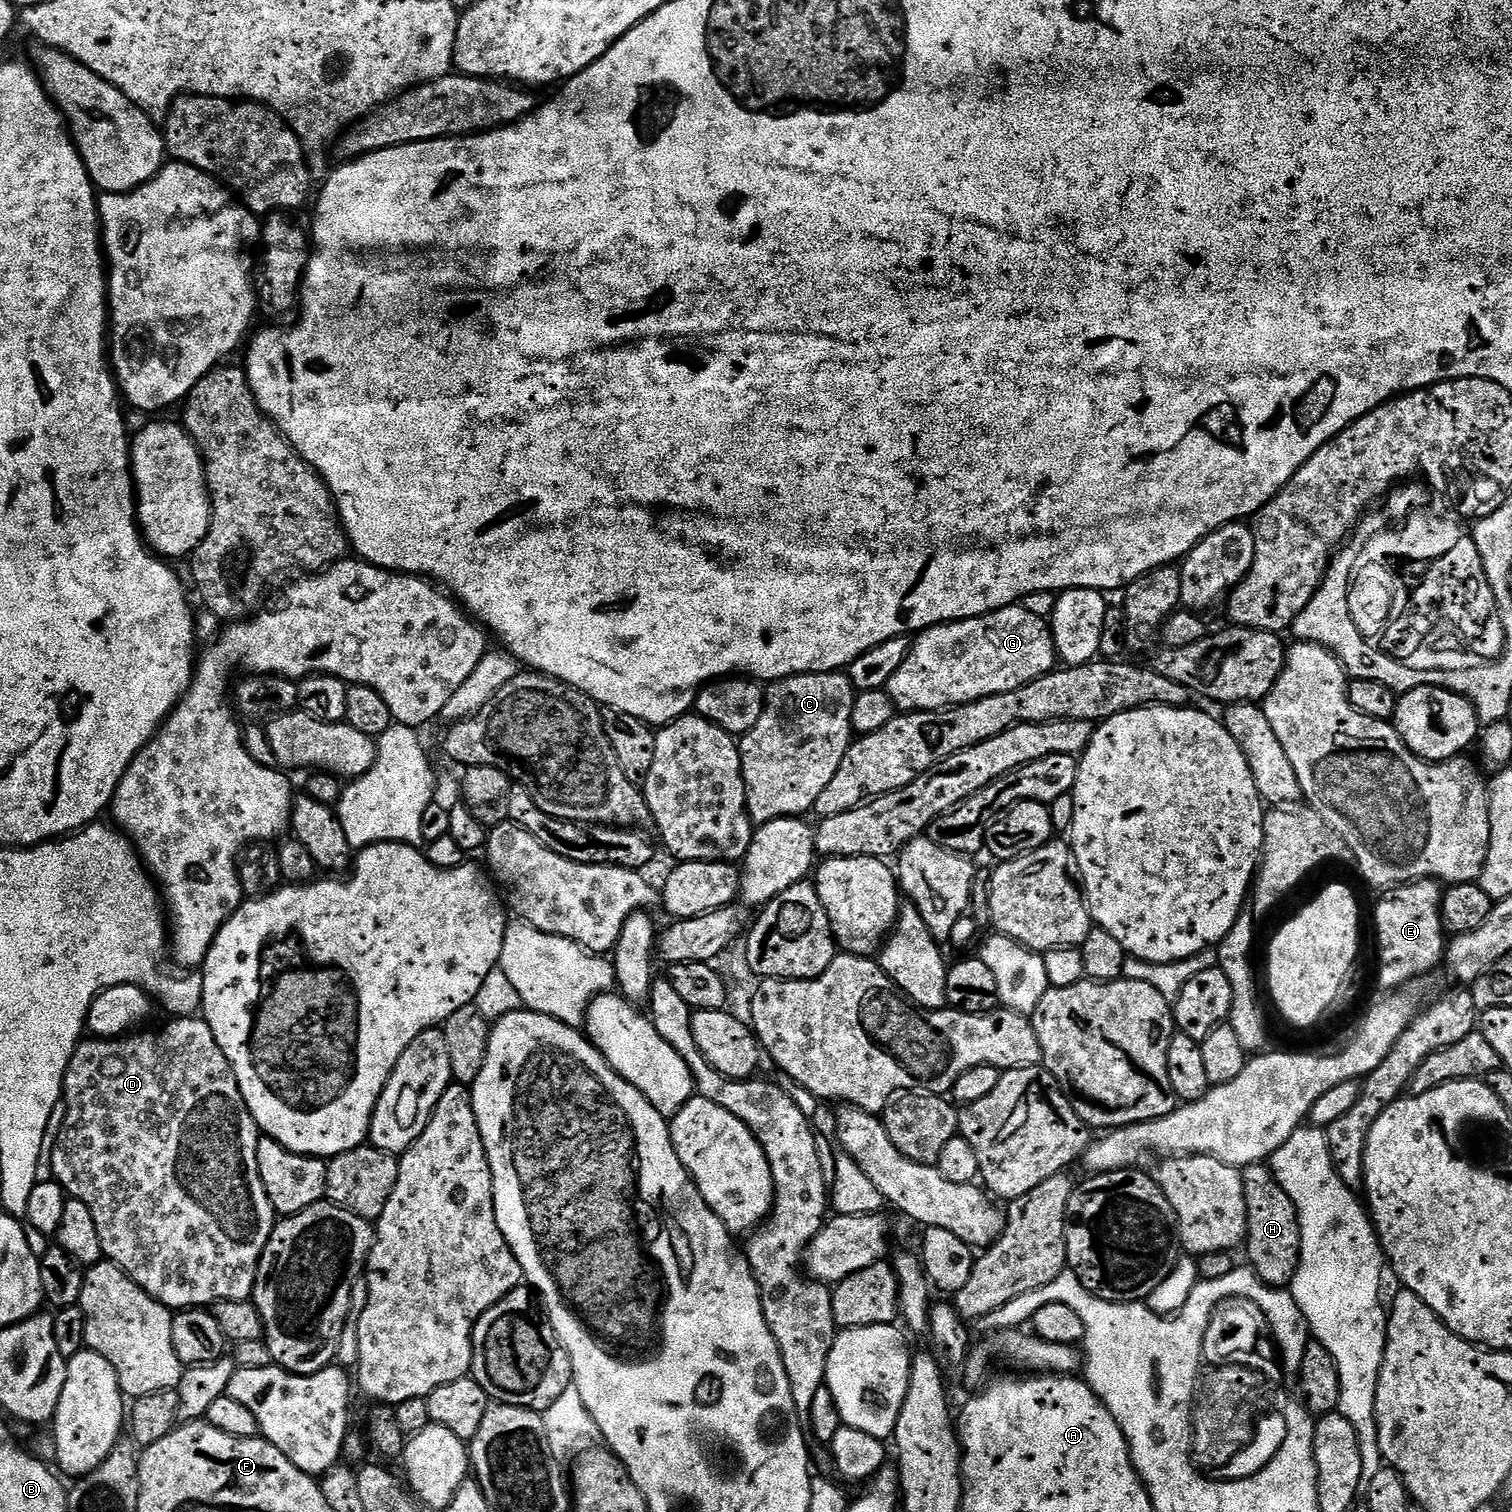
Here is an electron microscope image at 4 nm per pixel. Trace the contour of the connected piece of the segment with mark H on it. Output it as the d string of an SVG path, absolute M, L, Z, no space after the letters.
M1267 1163L1249 1164L1243 1169L1242 1175L1246 1194L1246 1218L1248 1219L1247 1263L1258 1274L1258 1278L1262 1278L1264 1284L1269 1284L1271 1288L1287 1289L1292 1283L1300 1261L1300 1227L1298 1226L1298 1214L1294 1210L1294 1202L1290 1202L1290 1194L1282 1190L1278 1178L1272 1173Z

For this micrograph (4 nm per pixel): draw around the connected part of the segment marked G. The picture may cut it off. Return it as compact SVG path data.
M1022 606L1000 608L985 616L969 620L954 620L951 624L936 624L926 628L912 640L912 649L906 654L906 662L898 666L894 678L886 689L894 706L901 713L938 712L957 704L969 704L983 696L1006 694L1018 690L1057 667L1058 657L1049 621L1038 614L1030 614Z

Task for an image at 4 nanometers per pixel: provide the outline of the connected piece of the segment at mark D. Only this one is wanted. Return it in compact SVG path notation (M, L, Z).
M172 1018L167 1022L169 1024L161 1032L140 1030L114 1040L88 1038L77 1044L64 1075L62 1101L66 1104L66 1118L53 1146L54 1179L64 1187L71 1199L86 1202L90 1215L94 1217L94 1226L98 1226L98 1239L102 1241L105 1257L117 1264L143 1292L150 1294L159 1304L173 1310L187 1310L215 1306L219 1300L246 1300L254 1290L262 1250L266 1250L266 1242L278 1223L258 1174L258 1142L262 1133L242 1098L236 1075L232 1073L230 1062L226 1054L222 1054L207 1020Z

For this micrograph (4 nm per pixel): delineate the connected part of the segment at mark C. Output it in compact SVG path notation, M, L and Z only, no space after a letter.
M840 670L834 672L807 672L801 676L787 676L785 680L778 680L767 685L764 693L764 709L762 710L762 718L758 718L758 726L754 726L754 730L750 730L744 736L739 737L738 740L740 757L742 758L742 774L746 786L748 816L753 825L769 824L771 820L785 820L788 816L800 818L805 815L803 812L811 813L815 809L818 794L822 794L822 790L826 790L826 785L830 783L830 778L834 778L838 766L842 766L842 758L846 758L846 750L853 742L852 711L854 710L856 694L857 691L852 687L850 678Z

